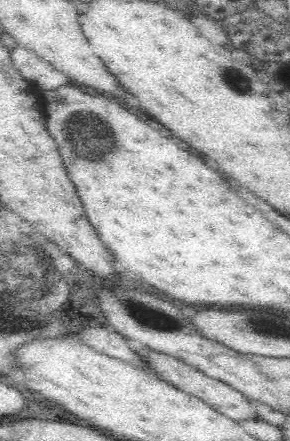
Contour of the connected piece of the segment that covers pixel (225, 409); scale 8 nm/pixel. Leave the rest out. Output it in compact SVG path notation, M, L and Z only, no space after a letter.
M138 344L137 348L141 351L141 355L147 358L147 362L160 373L161 380L164 380L173 386L177 386L187 393L196 395L199 399L207 402L207 405L210 405L219 413L227 415L227 417L233 419L235 422L263 421L260 419L259 411L257 411L255 405L253 405L253 399L245 397L245 395L233 386L217 380L214 377L207 377L206 373L199 371L197 368L185 364L178 358L161 353L161 351L157 351L148 345Z

